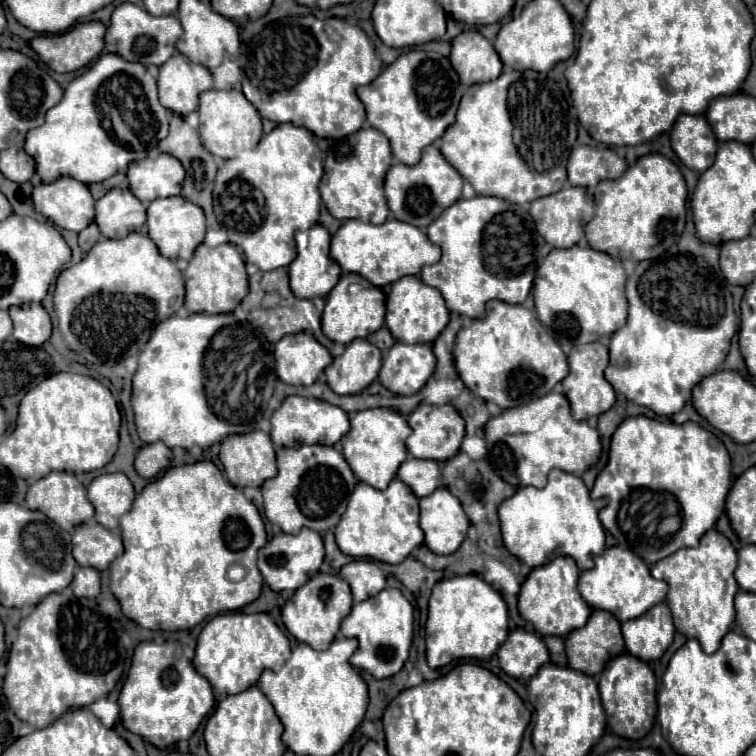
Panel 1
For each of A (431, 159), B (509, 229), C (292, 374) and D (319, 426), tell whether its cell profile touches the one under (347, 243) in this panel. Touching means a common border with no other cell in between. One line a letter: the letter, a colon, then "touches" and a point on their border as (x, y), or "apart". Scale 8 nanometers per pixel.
A: touches (408, 223)
B: touches (437, 245)
C: apart
D: apart

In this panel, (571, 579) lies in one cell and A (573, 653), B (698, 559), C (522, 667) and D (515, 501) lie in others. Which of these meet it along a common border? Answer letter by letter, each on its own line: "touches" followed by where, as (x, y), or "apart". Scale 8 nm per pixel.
A: touches (582, 625)
B: apart
C: touches (536, 632)
D: touches (554, 557)

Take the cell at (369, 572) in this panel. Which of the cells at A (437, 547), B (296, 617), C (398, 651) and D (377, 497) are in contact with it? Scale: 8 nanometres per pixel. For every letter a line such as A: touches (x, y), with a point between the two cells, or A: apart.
A: apart
B: touches (348, 584)
C: touches (370, 597)
D: touches (365, 558)

